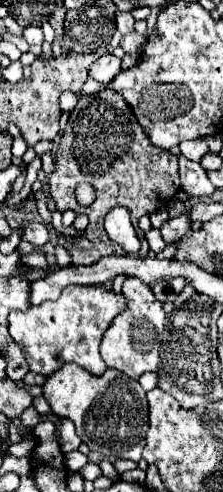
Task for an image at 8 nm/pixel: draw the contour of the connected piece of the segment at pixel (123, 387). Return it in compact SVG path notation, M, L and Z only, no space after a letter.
M67 363L45 379L43 397L57 417L65 417L75 423L79 439L87 443L91 451L103 455L111 463L117 459L141 459L149 409L145 391L137 381L127 379L127 375L113 369L95 377L89 371L83 371L83 367Z

